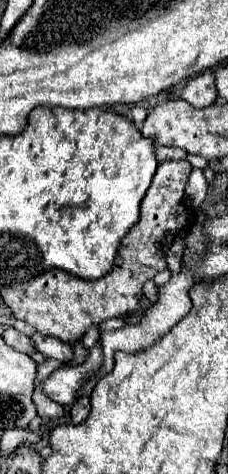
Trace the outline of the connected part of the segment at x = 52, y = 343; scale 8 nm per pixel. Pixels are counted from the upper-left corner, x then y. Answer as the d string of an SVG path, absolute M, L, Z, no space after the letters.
M34 334L32 336L34 344L36 344L36 350L42 352L46 358L56 358L60 362L68 362L72 358L72 348L70 344L58 340L58 338L52 338L52 336L42 336L42 334Z

